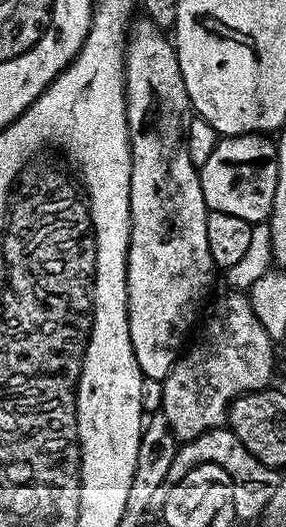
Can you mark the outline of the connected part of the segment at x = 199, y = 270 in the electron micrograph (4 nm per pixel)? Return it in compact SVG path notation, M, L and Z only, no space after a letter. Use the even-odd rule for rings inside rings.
M137 18L129 25L125 42L125 105L133 159L127 250L127 326L131 334L131 350L142 377L154 382L164 380L186 347L187 337L198 323L199 313L206 303L205 295L213 284L215 268L207 246L207 209L199 170L185 149L185 126L191 112L189 95L179 70L174 41L165 36L168 35L148 18Z

